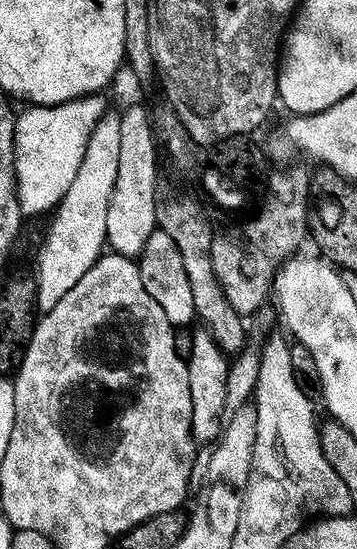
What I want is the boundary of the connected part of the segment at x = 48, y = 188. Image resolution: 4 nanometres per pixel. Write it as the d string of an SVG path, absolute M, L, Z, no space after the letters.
M85 97L71 99L68 103L59 103L53 107L32 105L24 109L28 111L16 115L16 199L20 203L21 216L40 215L48 210L51 212L62 202L70 183L77 176L78 167L82 164L91 131L102 114L101 108L96 108L92 102L91 98Z

